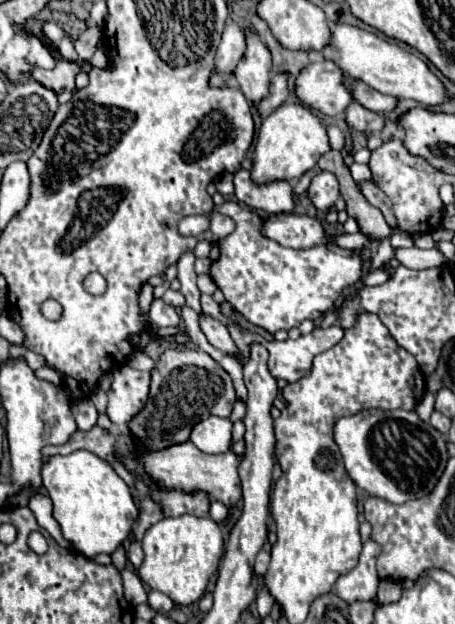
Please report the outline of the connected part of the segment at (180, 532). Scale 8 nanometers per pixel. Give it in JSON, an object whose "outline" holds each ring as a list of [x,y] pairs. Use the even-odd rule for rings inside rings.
{"outline":[[[177,516],[177,518],[163,518],[159,524],[153,524],[143,540],[141,540],[145,560],[141,564],[139,578],[151,590],[159,590],[167,594],[175,604],[193,604],[203,598],[209,578],[219,570],[219,562],[223,556],[223,534],[219,526],[209,518],[197,516]]]}

